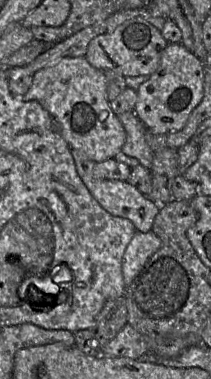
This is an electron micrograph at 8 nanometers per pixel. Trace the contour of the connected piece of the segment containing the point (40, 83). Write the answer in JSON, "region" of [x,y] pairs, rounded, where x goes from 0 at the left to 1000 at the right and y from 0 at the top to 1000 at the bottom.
{"region":[[[303,150],[265,166],[180,185],[161,193],[152,219],[104,261],[185,269],[251,309],[275,346],[322,385],[445,427],[540,417],[592,377],[597,348],[507,261],[493,190],[441,177],[403,150]]]}

